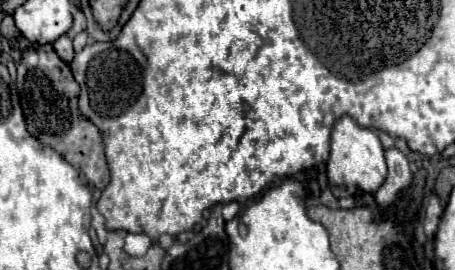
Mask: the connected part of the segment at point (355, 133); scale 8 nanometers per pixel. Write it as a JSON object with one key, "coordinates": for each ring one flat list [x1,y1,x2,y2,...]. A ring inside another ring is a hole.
{"coordinates":[[340,117,330,137,330,159,326,165,326,175,328,175,330,187,346,187,348,191,362,189,366,193,376,193,376,189,380,189,380,185,384,183,384,177,388,175,384,147,378,135,372,129,358,127,350,117]]}

